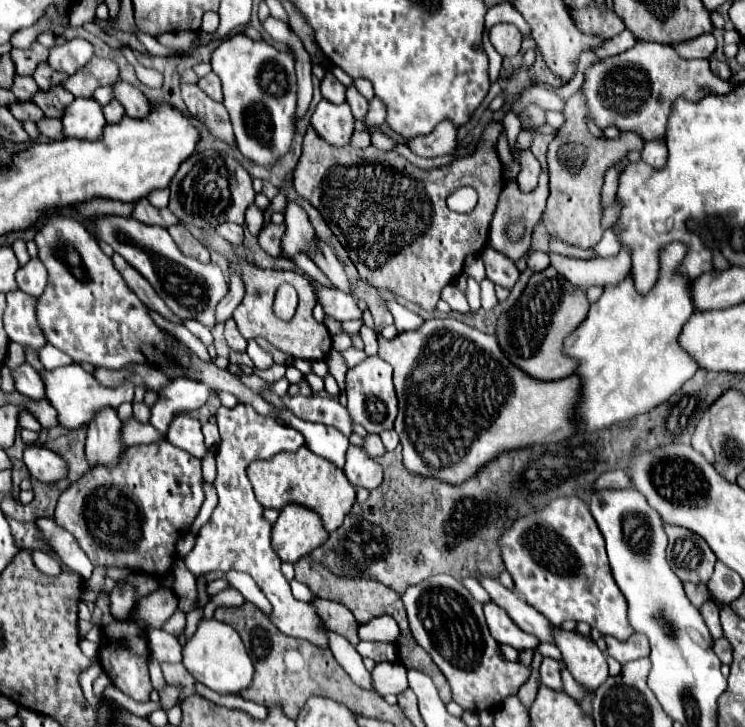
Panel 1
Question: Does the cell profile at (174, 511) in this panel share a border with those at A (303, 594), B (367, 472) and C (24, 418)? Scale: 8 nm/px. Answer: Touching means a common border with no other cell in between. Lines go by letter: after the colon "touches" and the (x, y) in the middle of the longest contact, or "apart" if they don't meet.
A: apart
B: apart
C: apart

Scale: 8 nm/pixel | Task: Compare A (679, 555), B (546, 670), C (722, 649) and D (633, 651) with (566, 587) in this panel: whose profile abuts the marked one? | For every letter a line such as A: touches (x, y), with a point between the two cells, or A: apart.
A: apart
B: apart
C: apart
D: touches (625, 639)

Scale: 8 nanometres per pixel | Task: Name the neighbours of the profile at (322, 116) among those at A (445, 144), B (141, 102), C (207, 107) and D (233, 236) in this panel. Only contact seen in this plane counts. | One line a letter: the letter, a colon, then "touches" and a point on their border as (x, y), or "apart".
A: apart
B: apart
C: apart
D: apart

